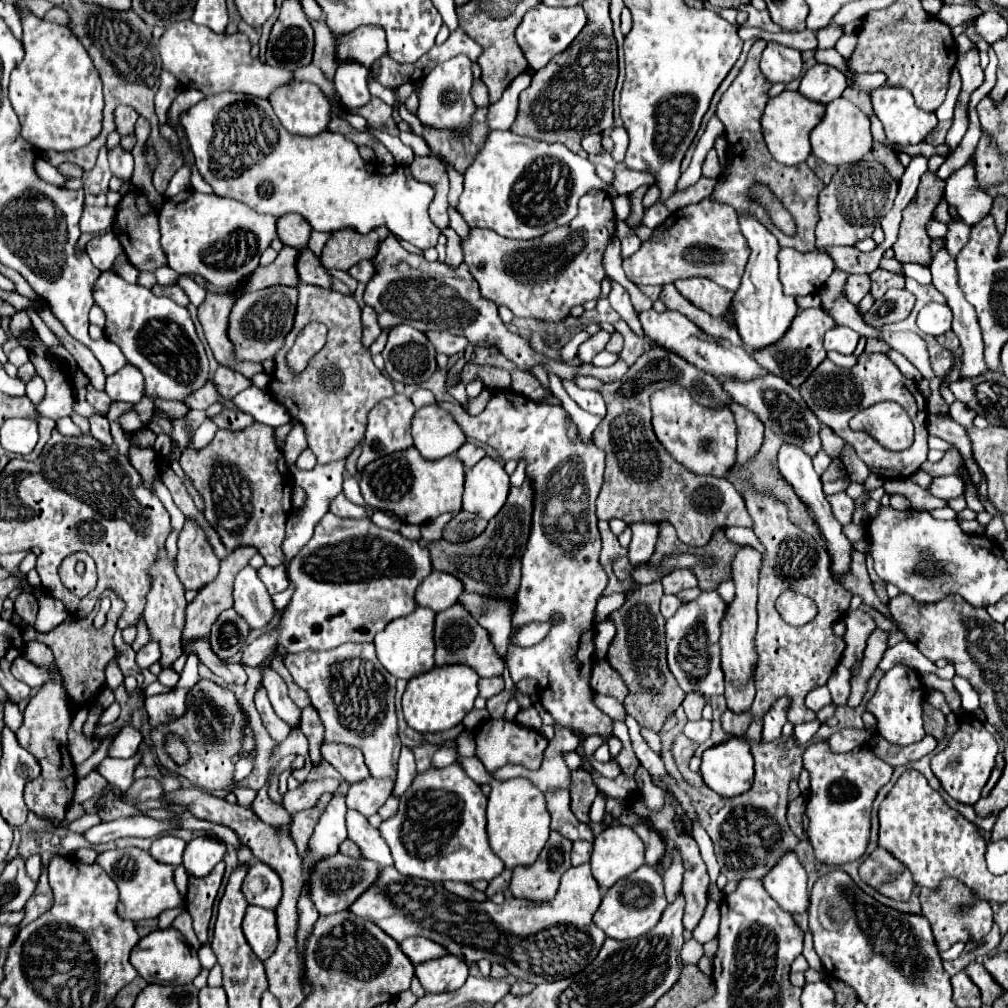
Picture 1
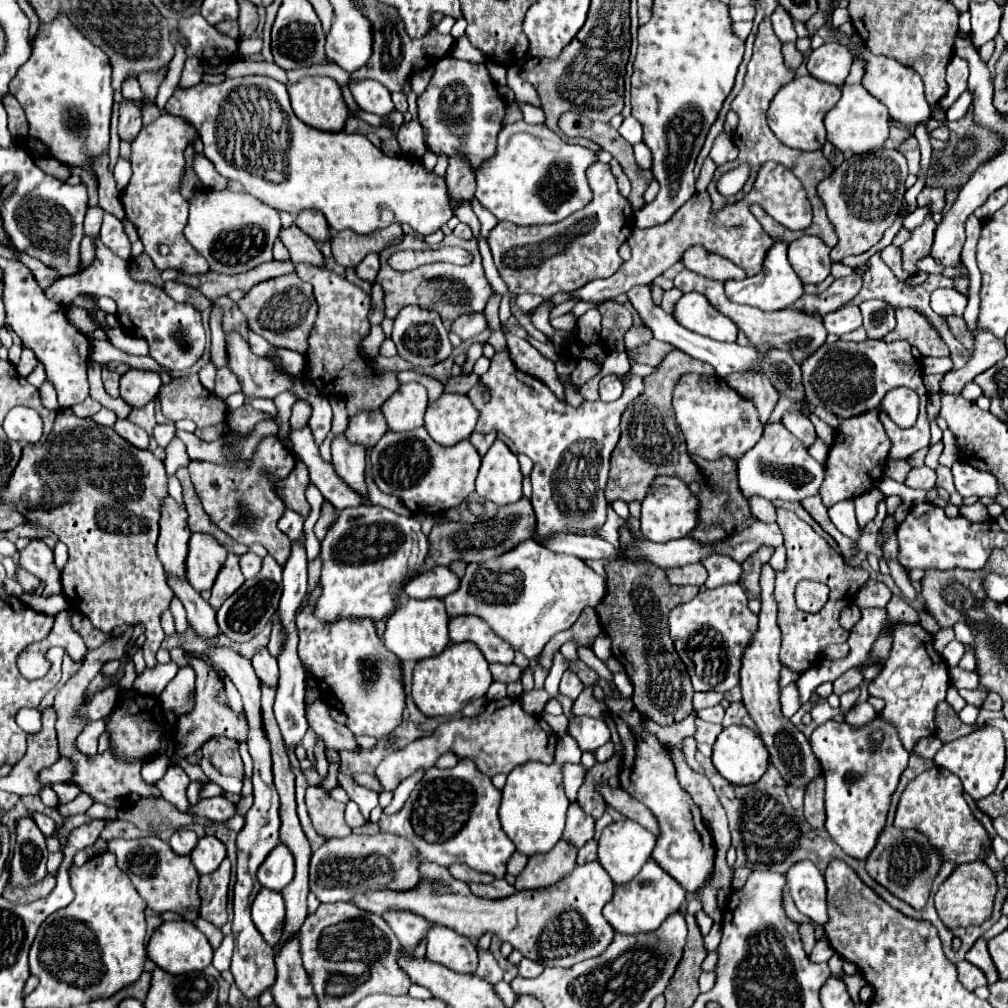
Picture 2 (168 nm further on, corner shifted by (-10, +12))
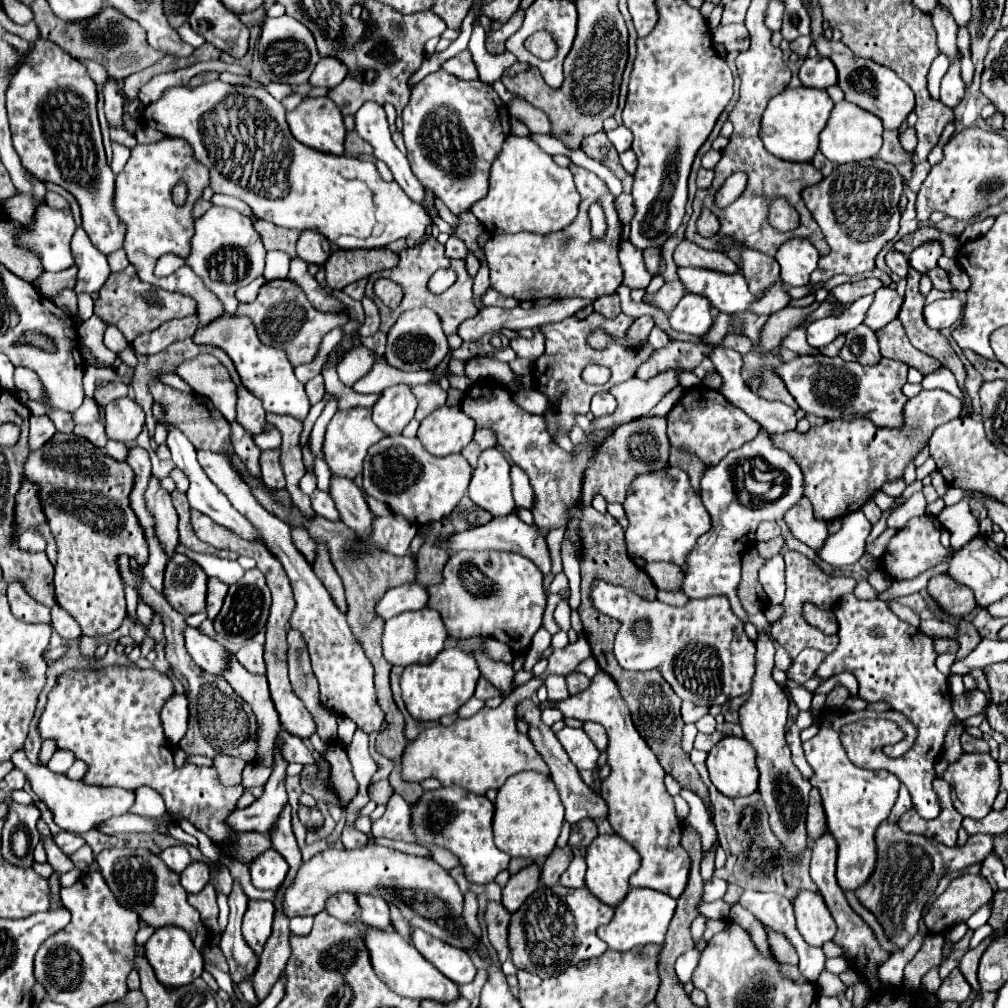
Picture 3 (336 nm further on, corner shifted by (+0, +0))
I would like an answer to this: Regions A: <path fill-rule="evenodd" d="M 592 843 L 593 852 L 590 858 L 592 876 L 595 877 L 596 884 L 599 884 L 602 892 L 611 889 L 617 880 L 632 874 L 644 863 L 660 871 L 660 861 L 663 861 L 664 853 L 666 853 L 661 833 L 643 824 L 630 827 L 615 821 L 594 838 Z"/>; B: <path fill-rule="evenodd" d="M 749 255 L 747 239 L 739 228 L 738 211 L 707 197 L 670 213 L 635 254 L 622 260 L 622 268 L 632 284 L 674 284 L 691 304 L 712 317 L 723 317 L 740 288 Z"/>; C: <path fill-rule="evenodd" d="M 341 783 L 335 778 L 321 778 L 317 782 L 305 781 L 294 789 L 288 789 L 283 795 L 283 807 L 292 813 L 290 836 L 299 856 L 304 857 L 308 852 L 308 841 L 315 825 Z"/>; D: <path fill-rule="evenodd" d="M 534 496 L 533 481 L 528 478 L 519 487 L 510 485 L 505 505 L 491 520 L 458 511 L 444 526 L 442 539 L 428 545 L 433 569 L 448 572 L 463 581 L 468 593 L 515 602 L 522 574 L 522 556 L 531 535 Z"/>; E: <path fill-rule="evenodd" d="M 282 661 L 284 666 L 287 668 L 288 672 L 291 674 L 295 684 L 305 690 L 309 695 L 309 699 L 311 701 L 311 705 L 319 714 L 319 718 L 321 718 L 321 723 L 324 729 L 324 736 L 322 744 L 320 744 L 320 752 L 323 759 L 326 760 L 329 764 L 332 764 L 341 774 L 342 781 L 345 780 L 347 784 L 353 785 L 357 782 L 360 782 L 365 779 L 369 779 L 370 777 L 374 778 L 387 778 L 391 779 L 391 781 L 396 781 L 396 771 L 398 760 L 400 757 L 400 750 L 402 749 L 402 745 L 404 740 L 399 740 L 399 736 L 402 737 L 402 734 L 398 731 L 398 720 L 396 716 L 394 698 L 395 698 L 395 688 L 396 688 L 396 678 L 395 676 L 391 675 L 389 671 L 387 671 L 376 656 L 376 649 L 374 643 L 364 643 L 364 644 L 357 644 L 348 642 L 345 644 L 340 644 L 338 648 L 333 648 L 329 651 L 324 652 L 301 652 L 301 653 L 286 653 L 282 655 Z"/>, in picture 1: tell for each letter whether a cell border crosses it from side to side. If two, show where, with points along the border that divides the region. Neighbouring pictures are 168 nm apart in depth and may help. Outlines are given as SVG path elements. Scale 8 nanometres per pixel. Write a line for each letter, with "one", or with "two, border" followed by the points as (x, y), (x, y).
A: two, border (632, 827), (643, 844), (643, 859), (645, 862)
B: two, border (673, 283), (677, 279), (701, 276), (713, 280), (718, 285), (734, 292)
C: two, border (331, 794), (325, 792), (311, 807), (292, 813)
D: two, border (488, 521), (483, 530), (469, 540), (453, 543), (444, 538), (442, 539)
E: two, border (323, 741), (343, 743), (356, 747), (362, 754), (364, 764), (371, 776)

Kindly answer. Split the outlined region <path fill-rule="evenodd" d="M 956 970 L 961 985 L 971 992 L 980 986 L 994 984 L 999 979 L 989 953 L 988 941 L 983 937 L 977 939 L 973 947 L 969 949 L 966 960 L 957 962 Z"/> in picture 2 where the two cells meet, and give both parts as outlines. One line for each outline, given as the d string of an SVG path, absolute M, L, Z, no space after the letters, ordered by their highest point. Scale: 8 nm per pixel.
M979 938L976 940L973 947L967 952L966 959L969 963L975 965L979 970L982 970L985 974L988 984L994 984L999 979L993 959L991 959L988 941L985 938Z
M967 959L957 962L956 970L959 982L961 982L961 985L963 985L966 990L973 992L980 986L984 987L988 985L985 974L983 974L982 970L977 969L975 965L969 963Z

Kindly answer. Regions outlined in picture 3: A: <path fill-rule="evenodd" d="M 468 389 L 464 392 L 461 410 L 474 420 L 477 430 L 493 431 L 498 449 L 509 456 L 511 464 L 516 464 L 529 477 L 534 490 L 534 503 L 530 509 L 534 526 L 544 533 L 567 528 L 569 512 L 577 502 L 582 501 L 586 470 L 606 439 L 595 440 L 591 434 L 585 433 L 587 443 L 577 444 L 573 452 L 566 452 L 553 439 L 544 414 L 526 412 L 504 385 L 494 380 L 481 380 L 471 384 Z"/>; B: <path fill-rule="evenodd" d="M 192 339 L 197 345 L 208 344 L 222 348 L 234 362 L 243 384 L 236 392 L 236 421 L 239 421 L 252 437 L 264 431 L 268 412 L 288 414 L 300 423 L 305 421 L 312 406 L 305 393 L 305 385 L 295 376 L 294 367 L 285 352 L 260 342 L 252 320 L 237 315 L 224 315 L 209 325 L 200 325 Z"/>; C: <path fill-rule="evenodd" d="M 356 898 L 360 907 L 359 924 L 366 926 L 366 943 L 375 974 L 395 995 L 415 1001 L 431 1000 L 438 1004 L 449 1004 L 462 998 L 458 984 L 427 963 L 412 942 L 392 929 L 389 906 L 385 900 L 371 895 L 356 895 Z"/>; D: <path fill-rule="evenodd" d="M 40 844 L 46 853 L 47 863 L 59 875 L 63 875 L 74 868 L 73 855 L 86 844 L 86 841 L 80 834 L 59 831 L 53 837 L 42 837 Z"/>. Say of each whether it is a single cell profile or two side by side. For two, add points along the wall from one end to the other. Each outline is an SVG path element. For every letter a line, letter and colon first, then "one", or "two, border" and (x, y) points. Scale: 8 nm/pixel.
A: one
B: two, border (242, 385), (260, 401), (266, 412)
C: two, border (366, 927), (369, 926), (375, 930), (383, 931), (392, 930)
D: two, border (52, 837), (56, 846), (65, 855), (72, 858)

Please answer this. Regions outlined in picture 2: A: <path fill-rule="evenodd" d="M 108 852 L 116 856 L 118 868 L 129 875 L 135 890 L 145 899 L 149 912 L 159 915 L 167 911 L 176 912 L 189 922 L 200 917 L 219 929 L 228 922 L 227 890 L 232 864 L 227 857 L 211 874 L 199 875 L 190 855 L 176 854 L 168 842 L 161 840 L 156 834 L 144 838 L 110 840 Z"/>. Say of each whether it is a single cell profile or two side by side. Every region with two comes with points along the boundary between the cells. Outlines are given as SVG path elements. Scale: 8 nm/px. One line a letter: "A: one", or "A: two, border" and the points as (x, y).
A: two, border (200, 875), (197, 885), (201, 901), (199, 905), (200, 916)

